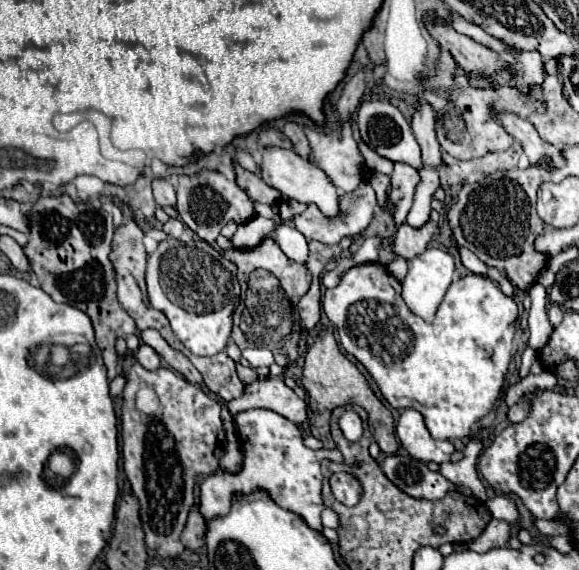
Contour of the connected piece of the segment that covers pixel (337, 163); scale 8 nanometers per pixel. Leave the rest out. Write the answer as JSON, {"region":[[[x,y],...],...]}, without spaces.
{"region":[[[334,124],[330,130],[316,128],[316,126],[306,126],[306,136],[308,136],[310,148],[312,148],[310,162],[314,166],[322,168],[330,176],[330,180],[334,180],[334,184],[340,188],[340,192],[354,192],[366,180],[366,162],[364,162],[362,152],[358,150],[356,140],[352,138],[350,124],[344,124],[342,132],[340,132],[338,124]]]}

